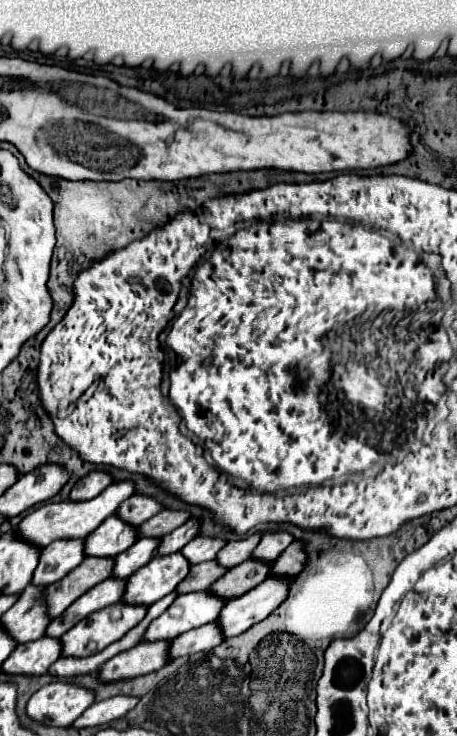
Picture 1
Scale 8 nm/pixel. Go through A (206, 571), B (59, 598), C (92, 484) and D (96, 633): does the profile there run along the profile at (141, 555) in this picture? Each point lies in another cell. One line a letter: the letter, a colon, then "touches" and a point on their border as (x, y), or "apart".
A: apart
B: touches (114, 567)
C: apart
D: apart

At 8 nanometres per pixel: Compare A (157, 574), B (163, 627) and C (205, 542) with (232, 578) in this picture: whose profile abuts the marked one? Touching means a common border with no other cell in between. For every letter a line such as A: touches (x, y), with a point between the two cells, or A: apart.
A: apart
B: touches (218, 595)
C: apart

